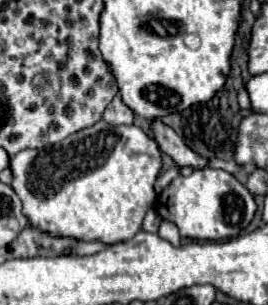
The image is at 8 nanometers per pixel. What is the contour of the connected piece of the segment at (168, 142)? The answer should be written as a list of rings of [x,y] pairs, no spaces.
[[[153,121],[153,131],[159,149],[167,153],[179,167],[191,167],[191,169],[209,167],[209,161],[203,159],[201,155],[195,155],[195,151],[191,151],[191,147],[187,147],[183,139],[179,139],[179,135],[175,135],[175,131],[165,123]]]

